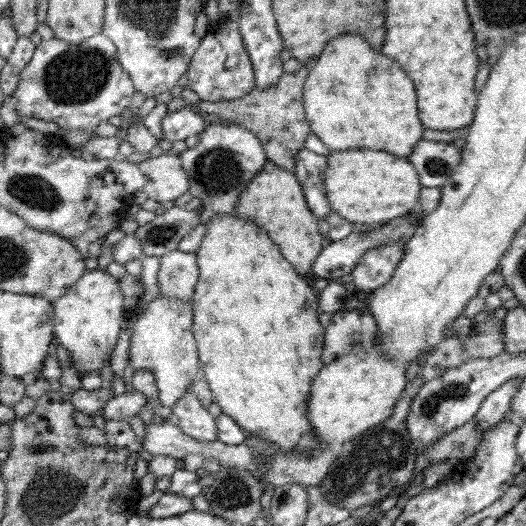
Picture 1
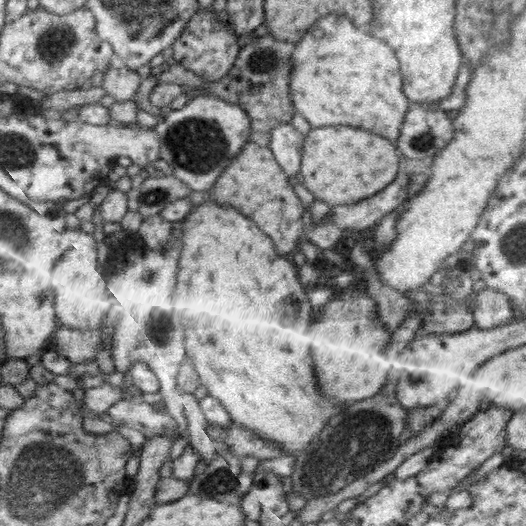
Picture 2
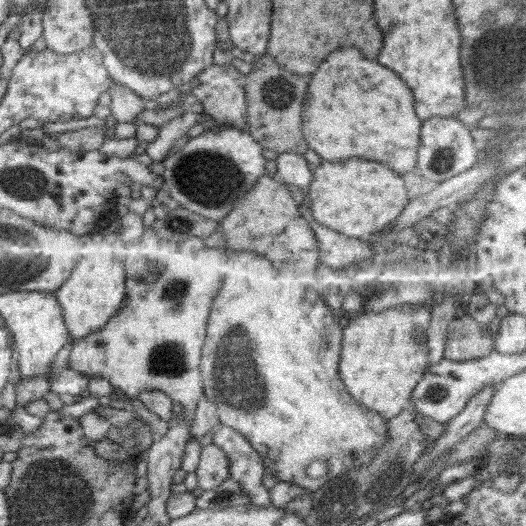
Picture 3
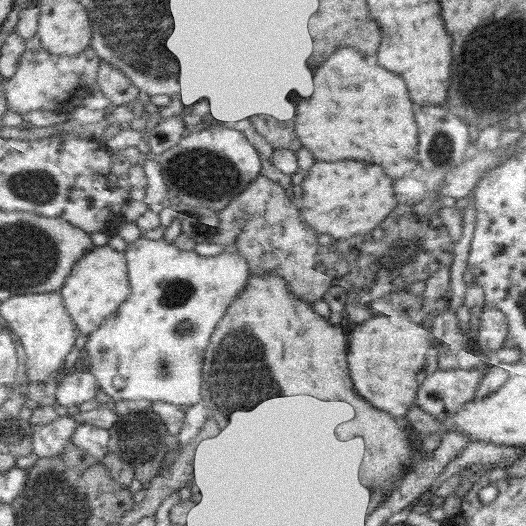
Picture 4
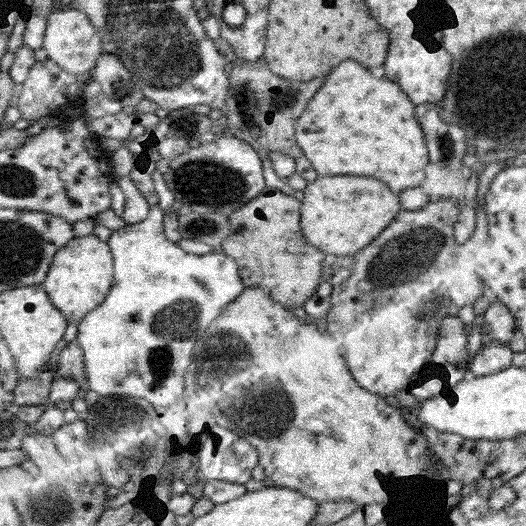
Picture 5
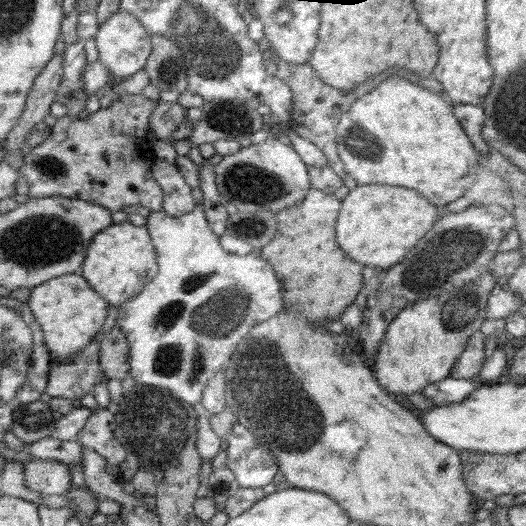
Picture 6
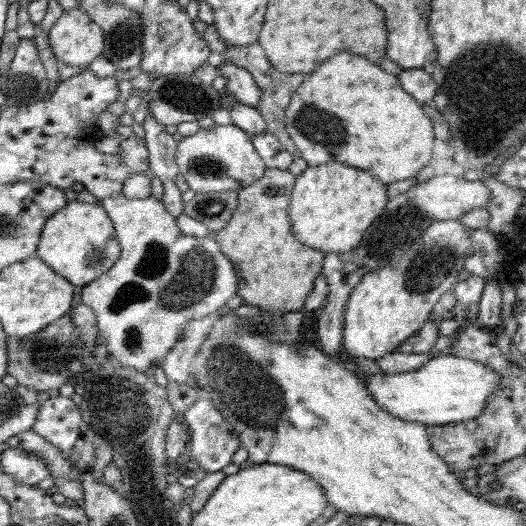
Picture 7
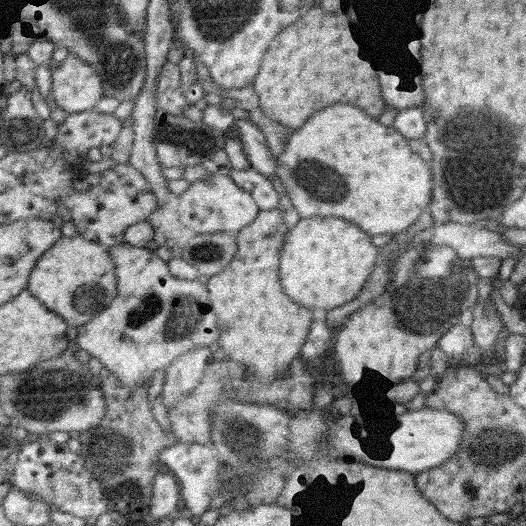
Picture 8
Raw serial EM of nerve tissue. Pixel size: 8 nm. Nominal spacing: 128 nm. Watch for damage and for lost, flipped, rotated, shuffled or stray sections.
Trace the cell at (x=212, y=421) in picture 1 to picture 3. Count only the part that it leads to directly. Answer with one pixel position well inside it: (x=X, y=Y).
(x=213, y=469)

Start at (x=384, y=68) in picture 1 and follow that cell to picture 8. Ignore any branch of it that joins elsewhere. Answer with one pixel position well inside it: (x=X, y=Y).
(x=344, y=164)

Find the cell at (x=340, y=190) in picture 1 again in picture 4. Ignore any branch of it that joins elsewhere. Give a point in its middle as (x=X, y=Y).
(x=346, y=199)

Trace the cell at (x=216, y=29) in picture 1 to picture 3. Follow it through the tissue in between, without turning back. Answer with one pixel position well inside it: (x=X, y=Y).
(x=222, y=89)

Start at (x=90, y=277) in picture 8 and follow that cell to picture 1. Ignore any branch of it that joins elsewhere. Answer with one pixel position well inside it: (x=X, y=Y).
(x=89, y=320)

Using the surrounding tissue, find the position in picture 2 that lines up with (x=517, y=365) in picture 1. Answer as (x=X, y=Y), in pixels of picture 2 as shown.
(x=493, y=343)

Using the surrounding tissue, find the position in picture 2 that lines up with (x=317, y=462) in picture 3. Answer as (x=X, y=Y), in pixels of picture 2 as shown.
(x=295, y=438)

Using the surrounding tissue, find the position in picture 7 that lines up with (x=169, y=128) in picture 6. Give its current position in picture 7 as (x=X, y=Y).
(x=122, y=112)

